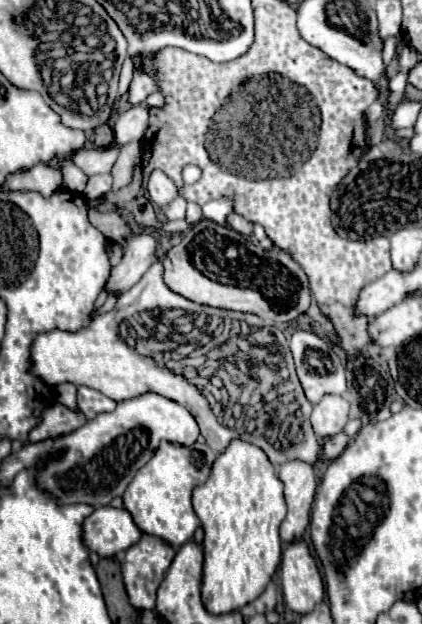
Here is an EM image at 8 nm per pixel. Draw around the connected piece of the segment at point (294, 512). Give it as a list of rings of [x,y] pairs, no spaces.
[[[295,460],[279,466],[277,476],[285,486],[285,502],[287,502],[287,516],[281,522],[279,534],[283,542],[297,542],[301,540],[309,524],[311,504],[317,486],[315,472],[313,466]]]

